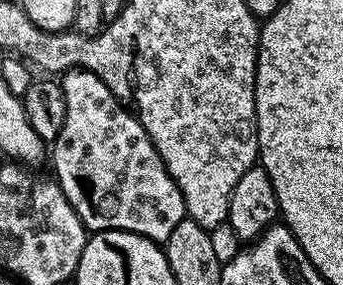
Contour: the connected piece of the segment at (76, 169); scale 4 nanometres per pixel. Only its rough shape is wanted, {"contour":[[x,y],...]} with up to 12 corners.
{"contour":[[60,75],[55,181],[86,231],[164,244],[187,215],[143,124]]}

